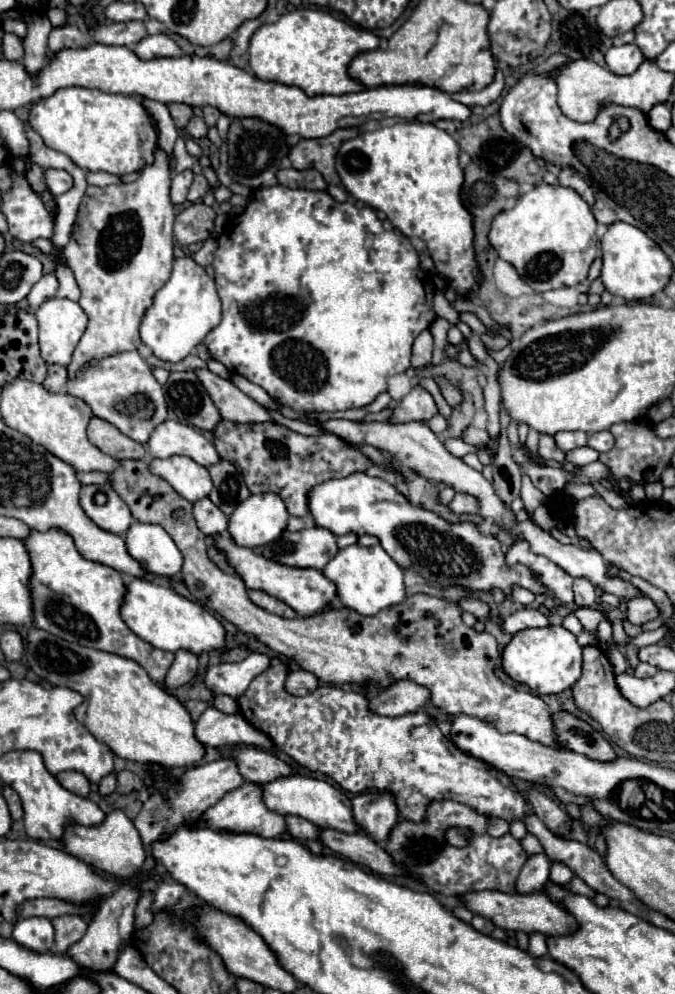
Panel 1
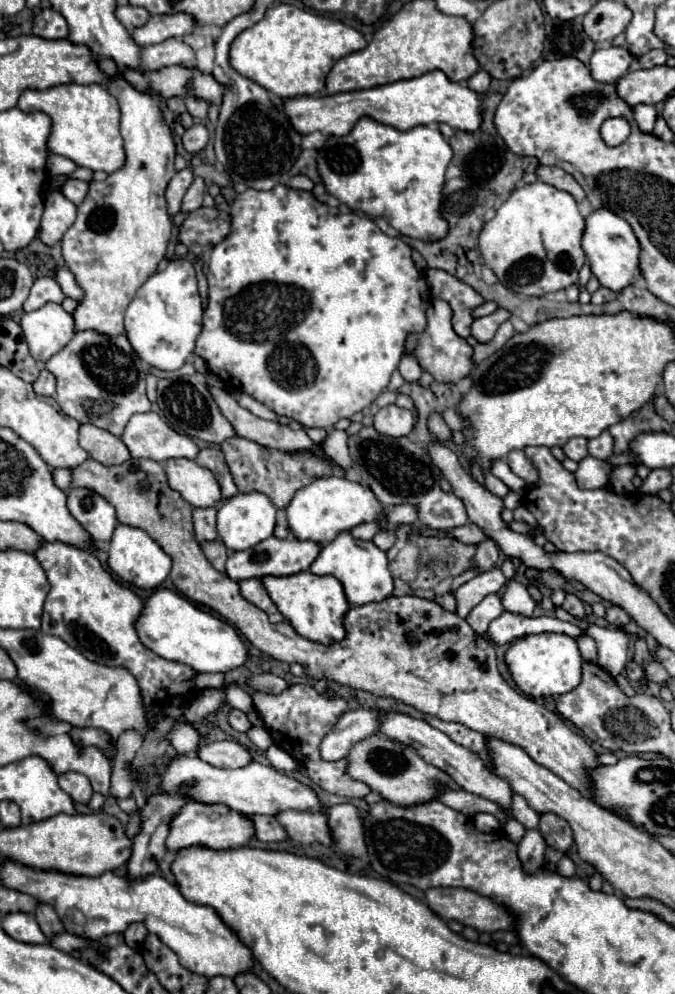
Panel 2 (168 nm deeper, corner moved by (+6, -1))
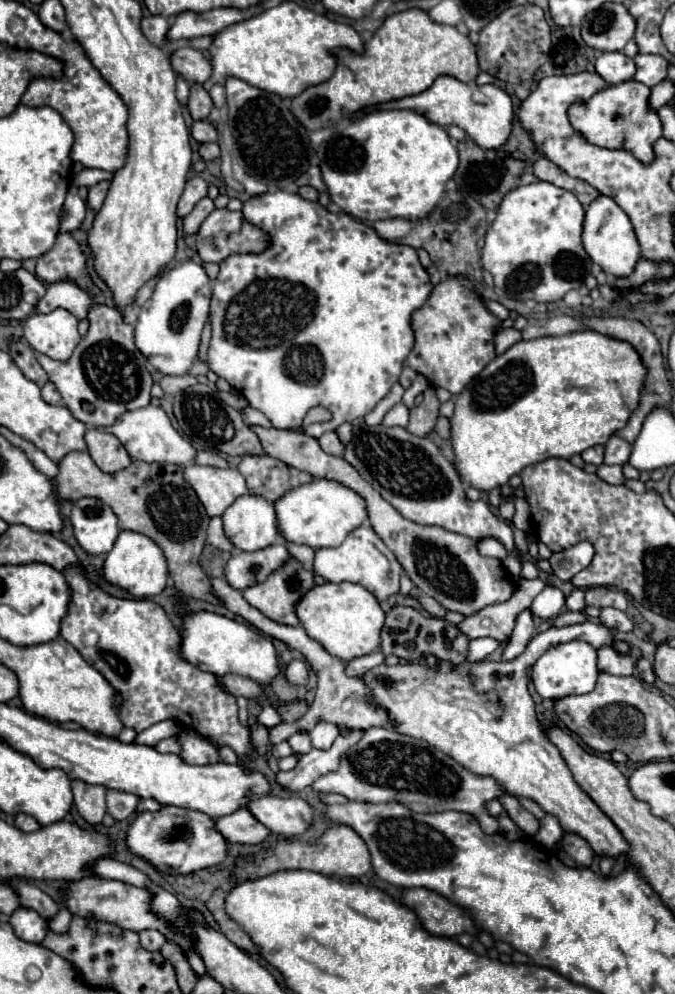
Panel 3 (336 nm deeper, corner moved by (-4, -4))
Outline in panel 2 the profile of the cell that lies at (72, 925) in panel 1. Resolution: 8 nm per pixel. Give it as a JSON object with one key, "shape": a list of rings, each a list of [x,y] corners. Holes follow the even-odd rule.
{"shape":[[[38,903],[36,911],[34,911],[34,917],[36,917],[36,921],[38,921],[38,925],[40,925],[40,929],[44,931],[46,937],[64,931],[64,927],[62,927],[56,911],[48,903]]]}

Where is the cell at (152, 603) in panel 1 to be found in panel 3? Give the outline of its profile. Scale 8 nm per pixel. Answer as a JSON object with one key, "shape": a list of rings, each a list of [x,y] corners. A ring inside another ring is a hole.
{"shape":[[[190,612],[182,616],[180,658],[214,676],[238,674],[260,684],[270,684],[278,674],[278,656],[270,640],[236,620],[212,612]]]}

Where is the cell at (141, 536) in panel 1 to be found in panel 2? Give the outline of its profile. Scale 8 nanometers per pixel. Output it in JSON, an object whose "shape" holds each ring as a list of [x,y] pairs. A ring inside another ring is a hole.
{"shape":[[[118,525],[112,539],[110,539],[108,565],[122,581],[132,583],[140,589],[152,591],[168,577],[170,567],[172,567],[172,559],[162,551],[162,547],[146,531],[136,529],[136,527],[128,527],[128,525]]]}

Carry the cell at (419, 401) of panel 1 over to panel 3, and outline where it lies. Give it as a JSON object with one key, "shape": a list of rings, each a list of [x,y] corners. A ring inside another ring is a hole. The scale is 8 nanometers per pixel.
{"shape":[[[400,402],[400,404],[396,404],[396,406],[384,416],[382,424],[384,424],[384,426],[400,426],[400,428],[406,428],[406,426],[408,426],[408,418],[410,418],[410,412],[408,412],[408,408]]]}

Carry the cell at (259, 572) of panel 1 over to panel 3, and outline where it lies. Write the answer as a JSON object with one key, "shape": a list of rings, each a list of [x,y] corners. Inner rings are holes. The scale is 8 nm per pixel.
{"shape":[[[316,584],[296,602],[296,616],[306,634],[312,640],[318,640],[318,644],[322,644],[328,654],[340,660],[352,660],[378,650],[384,610],[378,600],[360,584]]]}

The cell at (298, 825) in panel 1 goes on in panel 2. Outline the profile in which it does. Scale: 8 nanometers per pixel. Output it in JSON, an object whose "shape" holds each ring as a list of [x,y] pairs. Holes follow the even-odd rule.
{"shape":[[[254,815],[248,819],[254,823],[254,835],[260,841],[284,841],[288,837],[284,827],[272,815]]]}

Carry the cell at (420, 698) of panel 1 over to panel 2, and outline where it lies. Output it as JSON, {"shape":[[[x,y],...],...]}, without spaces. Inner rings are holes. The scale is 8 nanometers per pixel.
{"shape":[[[350,709],[346,711],[332,731],[320,743],[320,757],[322,761],[340,761],[348,755],[348,749],[356,743],[366,739],[378,731],[378,717],[376,709]]]}

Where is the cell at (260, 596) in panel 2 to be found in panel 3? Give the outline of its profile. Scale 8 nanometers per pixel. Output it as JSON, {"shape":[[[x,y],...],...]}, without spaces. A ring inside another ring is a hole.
{"shape":[[[290,556],[290,560],[278,570],[274,572],[274,576],[268,576],[266,582],[262,584],[256,584],[256,586],[250,586],[242,592],[242,596],[246,598],[246,602],[254,608],[258,608],[264,616],[268,616],[270,620],[278,622],[278,624],[288,624],[288,626],[298,626],[298,618],[294,614],[294,606],[296,602],[300,600],[300,596],[304,592],[308,592],[312,586],[314,586],[314,580],[312,580],[312,572],[308,572],[294,556]]]}

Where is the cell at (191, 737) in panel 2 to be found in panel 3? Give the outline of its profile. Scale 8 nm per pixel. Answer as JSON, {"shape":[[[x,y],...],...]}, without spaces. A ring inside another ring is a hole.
{"shape":[[[172,736],[172,738],[166,738],[166,740],[160,740],[154,748],[156,748],[158,752],[174,752],[174,754],[180,754],[180,752],[182,752],[178,736]]]}

